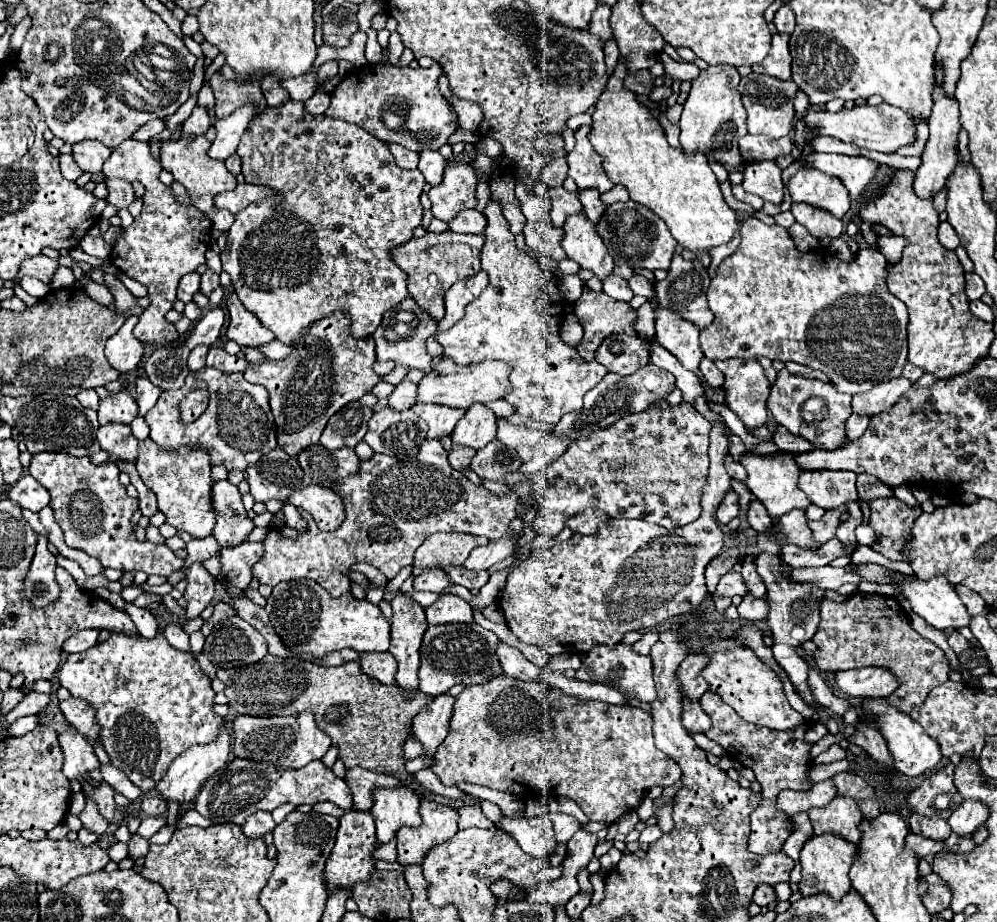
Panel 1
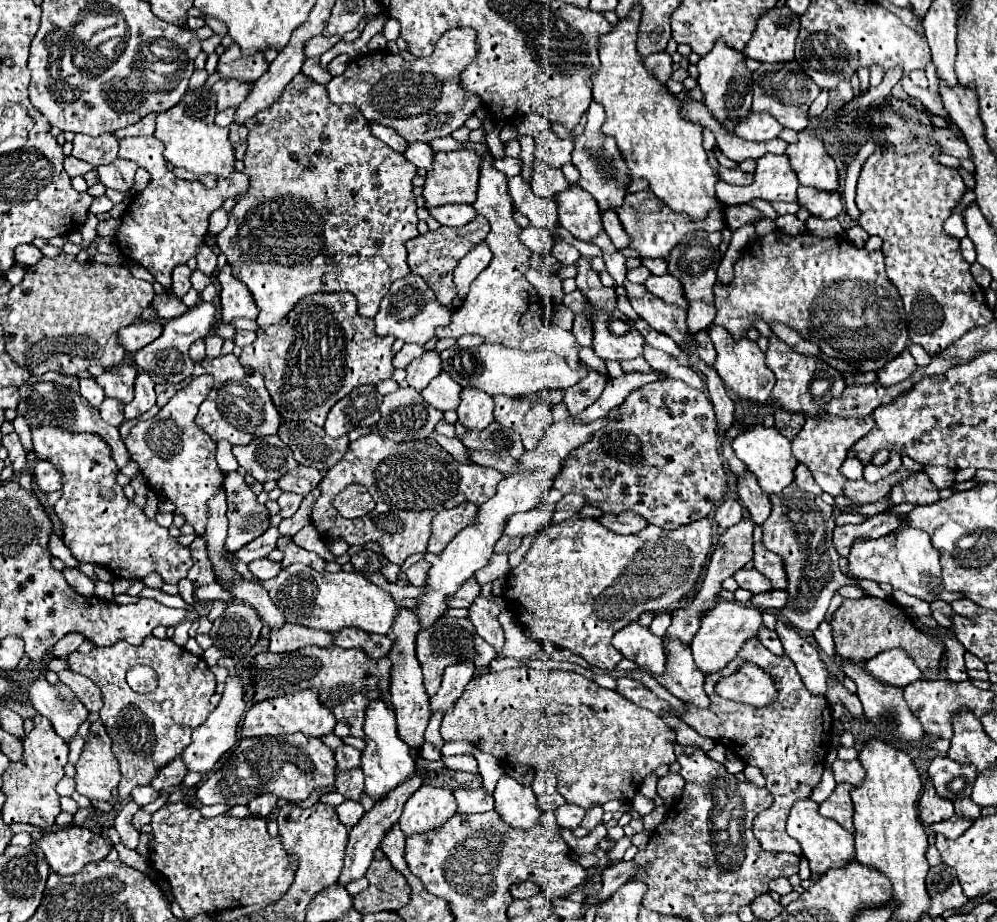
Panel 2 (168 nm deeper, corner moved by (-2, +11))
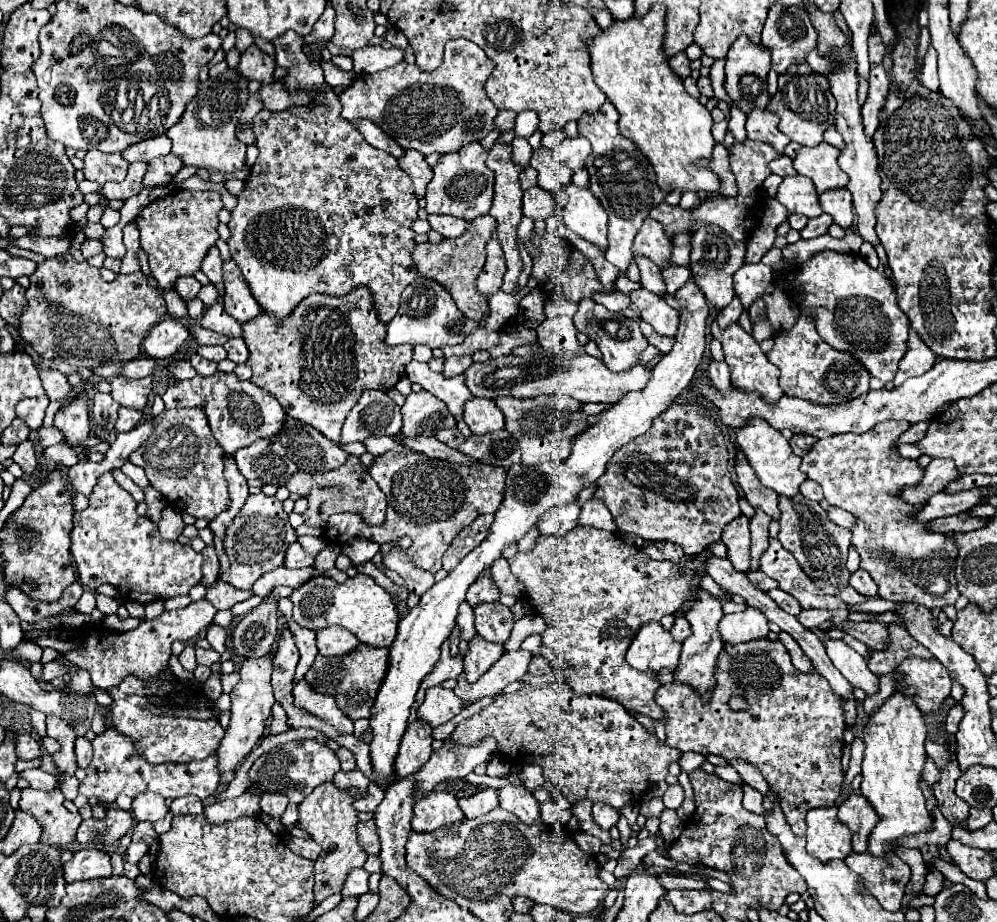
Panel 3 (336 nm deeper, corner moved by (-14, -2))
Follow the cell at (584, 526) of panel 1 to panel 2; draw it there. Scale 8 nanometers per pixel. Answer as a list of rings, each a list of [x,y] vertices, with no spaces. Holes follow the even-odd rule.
[[[623,510],[619,512],[617,516],[613,512],[607,512],[603,516],[597,518],[605,528],[613,530],[613,532],[619,532],[619,534],[633,534],[633,532],[639,532],[647,522],[637,516],[635,512],[629,512],[629,510]]]

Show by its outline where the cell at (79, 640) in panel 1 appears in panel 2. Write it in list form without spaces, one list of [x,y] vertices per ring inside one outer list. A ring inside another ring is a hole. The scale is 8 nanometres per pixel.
[[[69,632],[69,634],[65,634],[65,636],[61,638],[59,644],[53,646],[51,654],[57,656],[57,658],[65,658],[67,654],[75,652],[83,642],[85,642],[85,636],[83,636],[83,634],[79,634],[79,632]]]

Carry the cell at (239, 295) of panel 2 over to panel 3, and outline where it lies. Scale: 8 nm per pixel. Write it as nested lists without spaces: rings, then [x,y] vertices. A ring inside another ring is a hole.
[[[233,259],[223,263],[223,285],[225,285],[225,297],[223,297],[225,311],[233,315],[239,323],[255,319],[255,315],[263,311],[259,303],[255,303],[255,297],[251,295],[251,289]]]

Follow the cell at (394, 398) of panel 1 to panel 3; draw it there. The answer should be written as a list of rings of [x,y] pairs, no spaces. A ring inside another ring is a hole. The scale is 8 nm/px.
[[[465,355],[465,357],[449,357],[449,359],[445,361],[443,375],[447,375],[447,377],[461,375],[461,373],[463,373],[463,371],[467,371],[471,365],[473,365],[471,355]]]

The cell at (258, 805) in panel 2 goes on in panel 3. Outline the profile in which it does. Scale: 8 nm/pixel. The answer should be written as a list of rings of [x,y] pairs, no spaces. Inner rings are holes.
[[[271,791],[261,793],[261,809],[263,809],[263,813],[267,813],[271,817],[281,817],[287,803],[289,803],[289,799],[285,793],[271,793]]]

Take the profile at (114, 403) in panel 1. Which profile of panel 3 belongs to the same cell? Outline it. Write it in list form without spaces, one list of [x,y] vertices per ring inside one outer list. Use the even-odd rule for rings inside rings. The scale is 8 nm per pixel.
[[[115,377],[111,381],[111,397],[131,409],[143,409],[147,405],[147,397],[151,393],[151,377],[143,379],[127,379],[127,377]]]

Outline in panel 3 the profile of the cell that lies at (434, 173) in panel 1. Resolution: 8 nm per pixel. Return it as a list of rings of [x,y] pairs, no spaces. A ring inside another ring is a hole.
[[[407,149],[399,157],[399,167],[411,177],[413,187],[415,187],[415,197],[423,199],[427,179],[431,179],[431,167],[425,163],[423,155],[419,151],[415,151],[415,149]]]

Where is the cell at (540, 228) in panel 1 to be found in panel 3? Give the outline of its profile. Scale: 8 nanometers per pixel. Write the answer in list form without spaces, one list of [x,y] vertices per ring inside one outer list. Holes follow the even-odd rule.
[[[531,187],[523,195],[523,215],[535,219],[547,219],[555,211],[555,199],[549,191],[541,187]]]

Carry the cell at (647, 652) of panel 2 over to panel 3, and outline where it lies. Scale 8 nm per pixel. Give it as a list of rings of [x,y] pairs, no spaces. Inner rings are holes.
[[[659,621],[645,623],[627,649],[627,663],[635,669],[675,667],[681,655],[681,641],[675,641]]]

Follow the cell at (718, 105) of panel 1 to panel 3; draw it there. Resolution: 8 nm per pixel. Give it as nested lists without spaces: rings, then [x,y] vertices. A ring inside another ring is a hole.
[[[739,35],[737,41],[731,45],[727,53],[727,65],[725,65],[725,91],[729,93],[731,101],[745,113],[751,111],[751,107],[765,107],[769,103],[767,93],[767,73],[771,69],[771,53],[761,45],[753,43],[747,35]]]

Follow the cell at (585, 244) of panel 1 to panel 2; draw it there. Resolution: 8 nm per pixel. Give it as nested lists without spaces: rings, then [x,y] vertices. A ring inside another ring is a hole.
[[[577,184],[571,186],[571,190],[559,194],[555,202],[559,210],[559,224],[569,230],[577,240],[593,242],[599,232],[603,232],[595,198],[591,198],[591,194],[581,190]]]

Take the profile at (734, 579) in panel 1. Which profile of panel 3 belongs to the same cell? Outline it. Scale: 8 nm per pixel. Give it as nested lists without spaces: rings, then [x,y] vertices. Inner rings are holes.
[[[771,589],[771,591],[767,591],[767,595],[769,595],[771,599],[775,599],[775,603],[777,603],[785,613],[789,613],[789,615],[793,615],[793,617],[797,617],[797,615],[801,613],[801,605],[799,605],[799,601],[797,601],[793,595],[787,595],[787,593],[781,591],[781,589]]]

